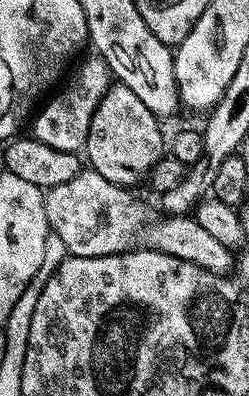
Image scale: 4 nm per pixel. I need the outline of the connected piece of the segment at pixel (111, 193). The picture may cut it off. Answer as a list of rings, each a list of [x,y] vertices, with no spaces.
[[[83,171],[70,183],[47,190],[44,202],[48,228],[74,257],[118,257],[132,255],[136,249],[153,249],[153,254],[172,257],[197,270],[228,273],[232,269],[233,250],[222,247],[214,235],[206,232],[191,216],[152,217],[152,213],[125,186],[110,183],[94,171]]]

